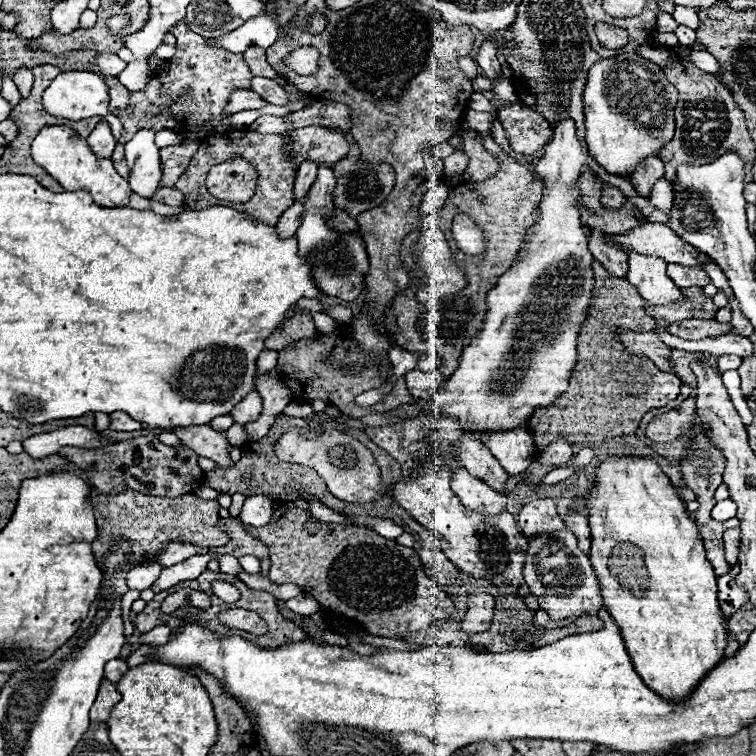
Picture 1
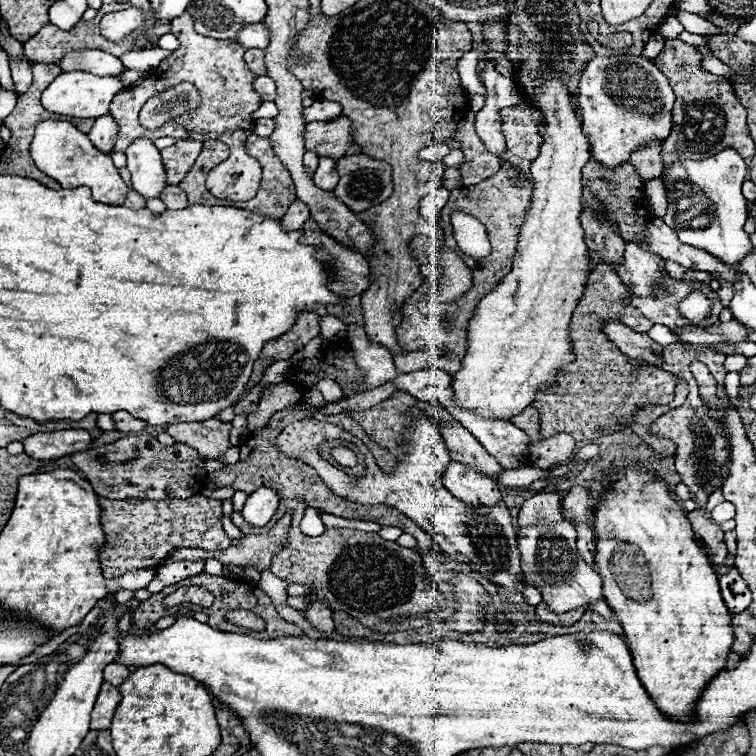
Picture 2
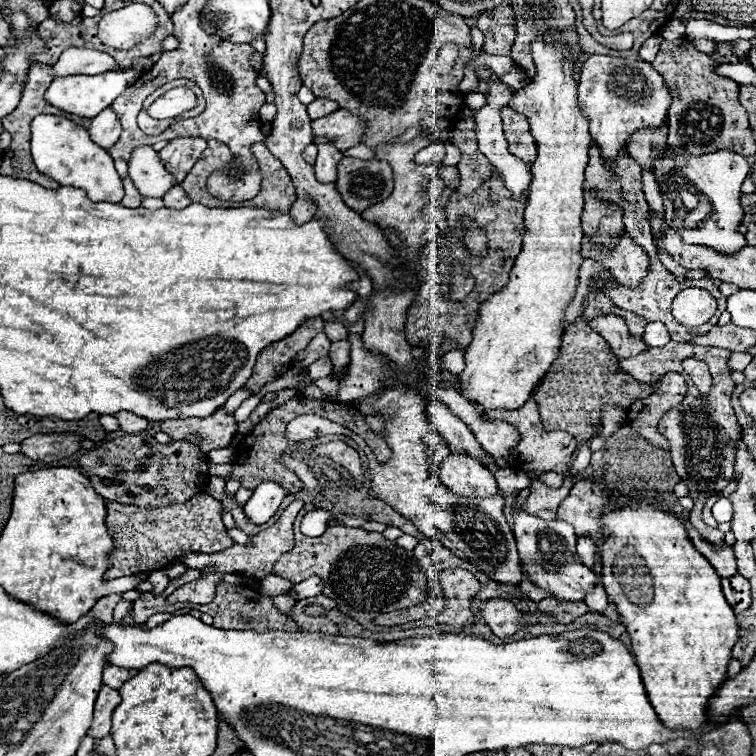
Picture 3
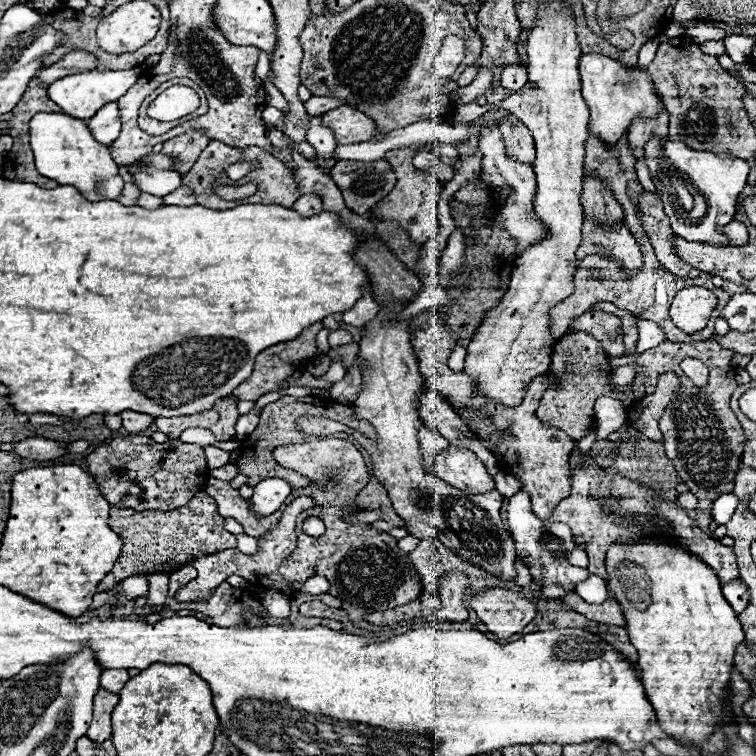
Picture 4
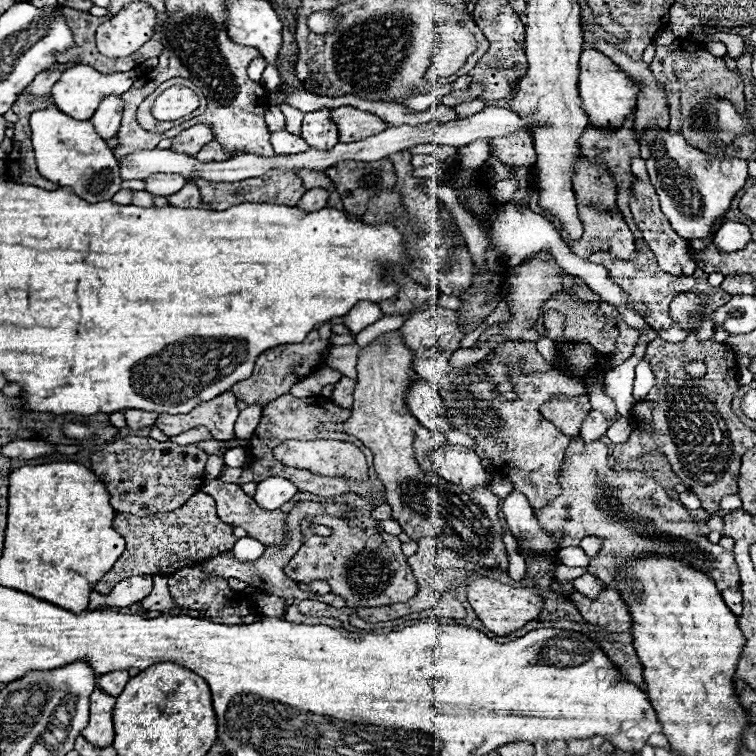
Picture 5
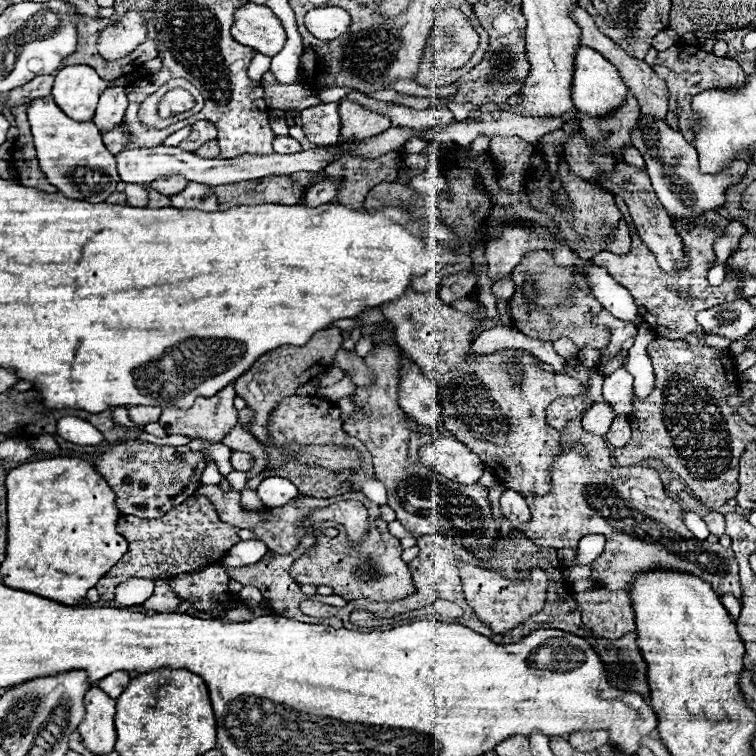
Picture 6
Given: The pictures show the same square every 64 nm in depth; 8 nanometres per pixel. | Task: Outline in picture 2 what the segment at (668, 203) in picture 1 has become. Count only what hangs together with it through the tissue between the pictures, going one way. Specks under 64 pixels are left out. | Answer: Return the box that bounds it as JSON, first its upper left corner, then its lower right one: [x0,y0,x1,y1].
[644,178,668,218]

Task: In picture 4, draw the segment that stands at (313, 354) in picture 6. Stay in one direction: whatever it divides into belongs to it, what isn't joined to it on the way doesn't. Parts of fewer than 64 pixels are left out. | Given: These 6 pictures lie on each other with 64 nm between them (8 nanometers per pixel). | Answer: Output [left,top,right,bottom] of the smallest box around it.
[234,322,324,400]

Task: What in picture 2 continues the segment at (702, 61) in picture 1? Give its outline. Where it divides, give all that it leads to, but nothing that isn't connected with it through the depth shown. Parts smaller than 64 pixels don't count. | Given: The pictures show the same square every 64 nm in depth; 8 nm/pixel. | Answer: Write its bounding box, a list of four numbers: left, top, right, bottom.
[700,54,734,76]

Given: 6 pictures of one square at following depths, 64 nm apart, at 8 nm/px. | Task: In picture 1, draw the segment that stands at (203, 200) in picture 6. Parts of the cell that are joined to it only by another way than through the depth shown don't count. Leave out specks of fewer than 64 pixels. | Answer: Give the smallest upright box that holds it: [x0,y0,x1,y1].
[150,188,184,206]

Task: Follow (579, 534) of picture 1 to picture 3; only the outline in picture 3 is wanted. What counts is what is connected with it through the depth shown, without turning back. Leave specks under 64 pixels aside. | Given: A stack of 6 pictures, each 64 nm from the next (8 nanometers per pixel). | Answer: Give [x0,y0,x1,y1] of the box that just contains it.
[578,536,596,566]

